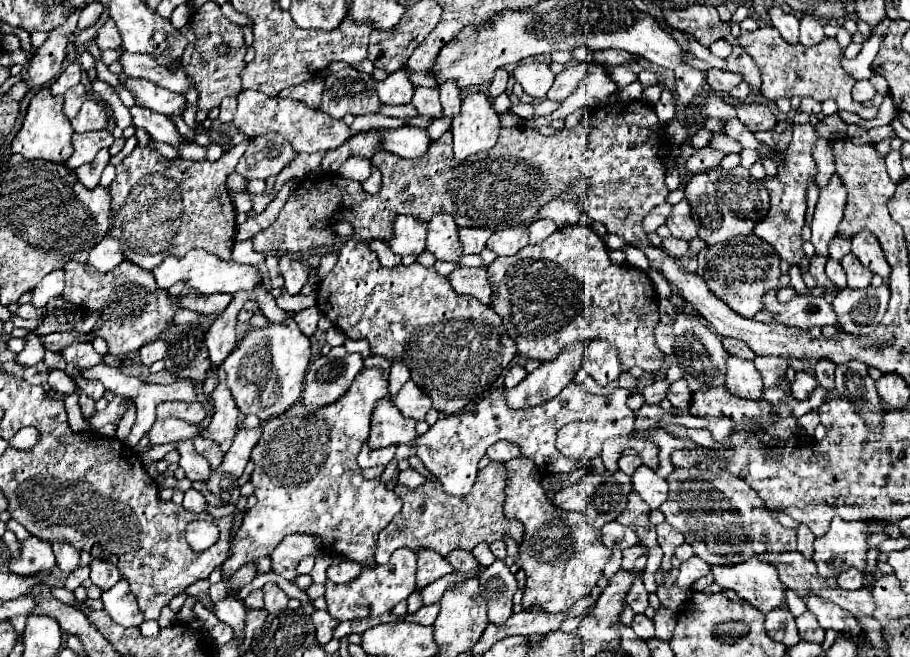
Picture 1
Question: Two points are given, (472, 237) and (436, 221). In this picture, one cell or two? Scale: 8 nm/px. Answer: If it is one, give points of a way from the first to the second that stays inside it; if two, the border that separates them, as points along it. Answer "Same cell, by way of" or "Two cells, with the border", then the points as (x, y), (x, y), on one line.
Two cells, with the border (459, 227), (457, 231), (458, 240), (460, 241), (463, 254)

